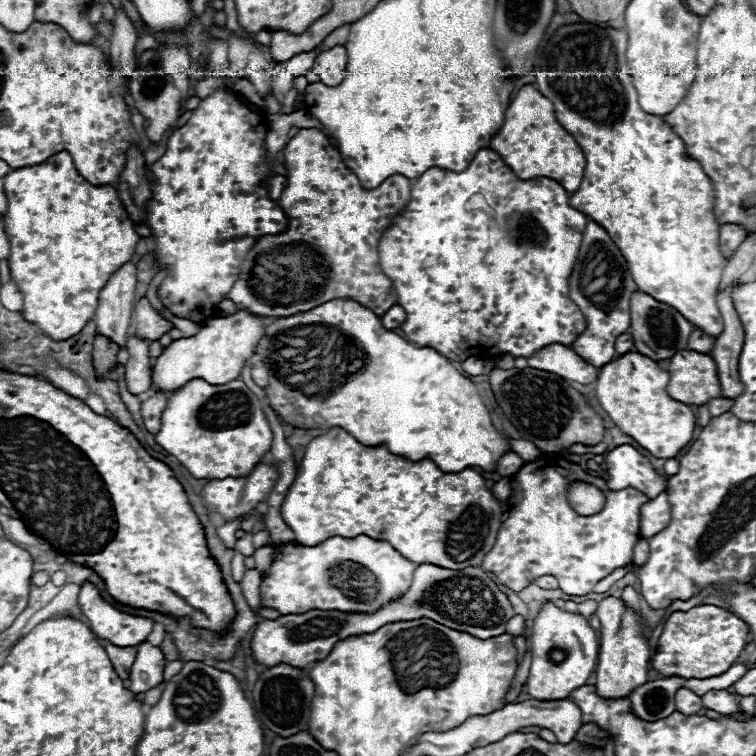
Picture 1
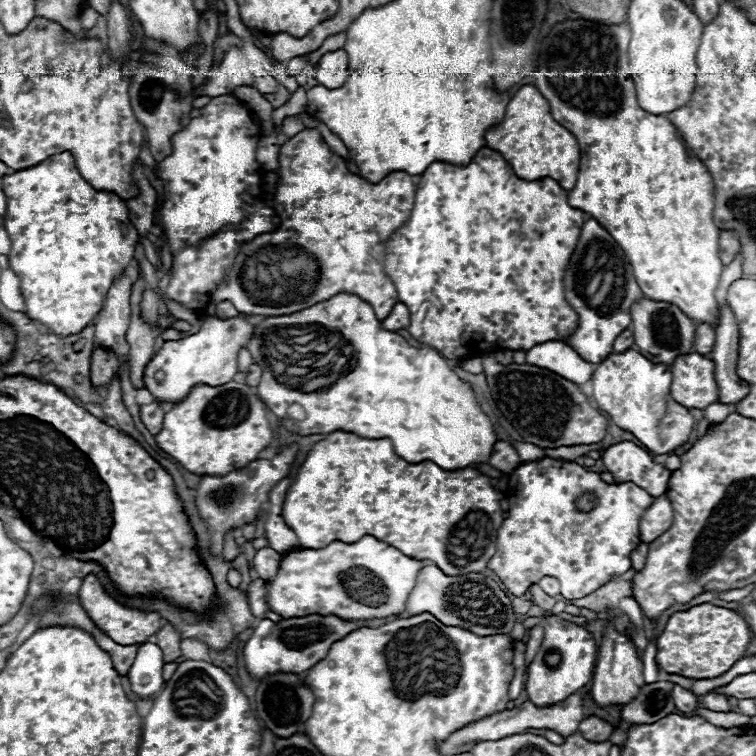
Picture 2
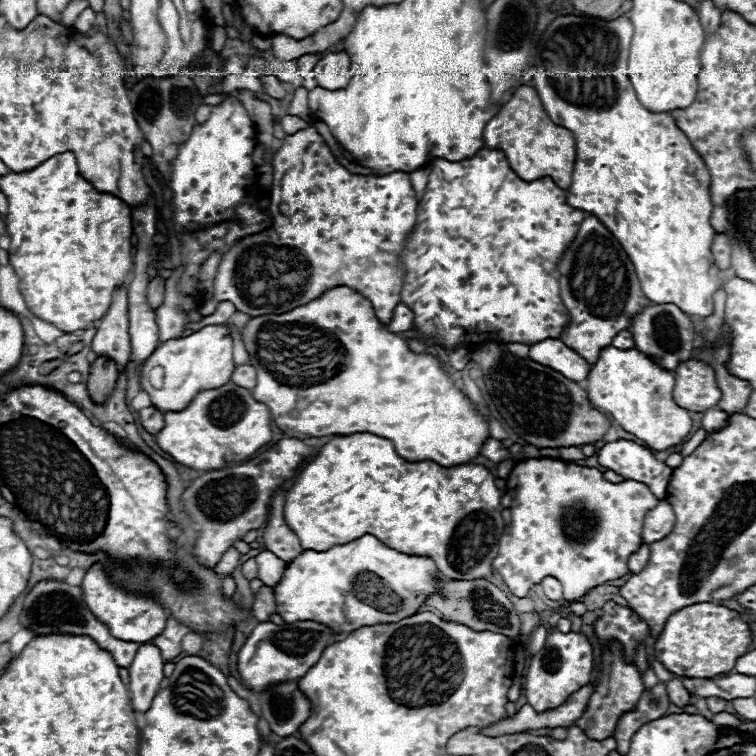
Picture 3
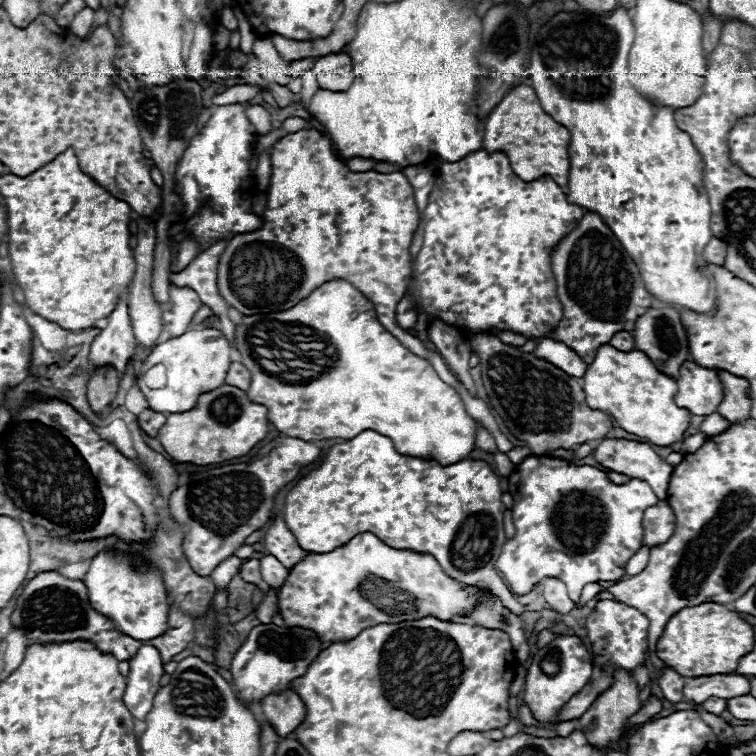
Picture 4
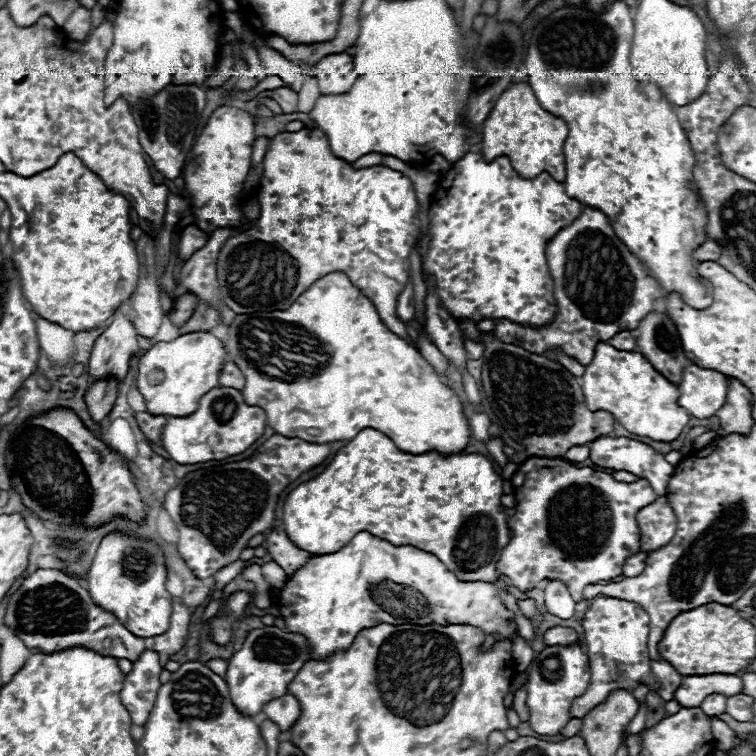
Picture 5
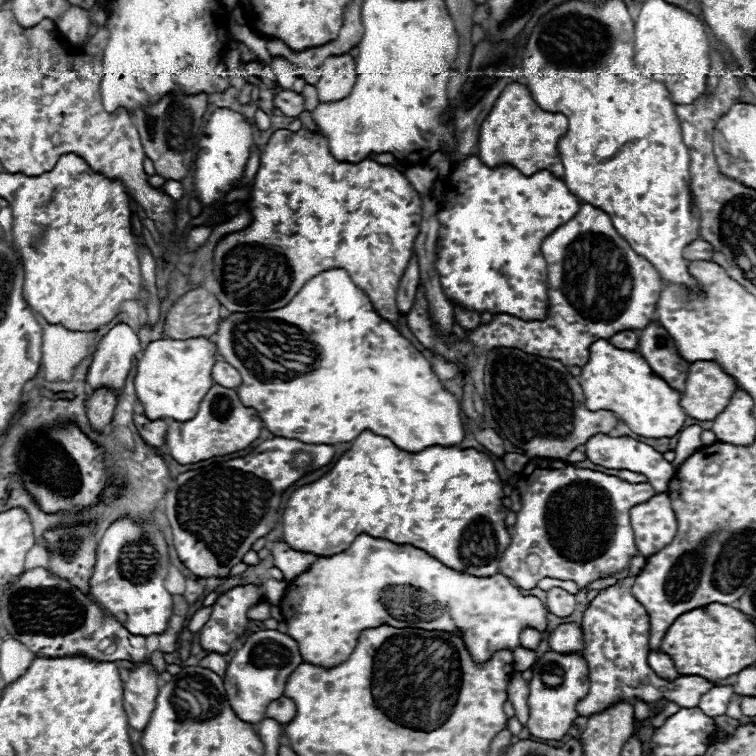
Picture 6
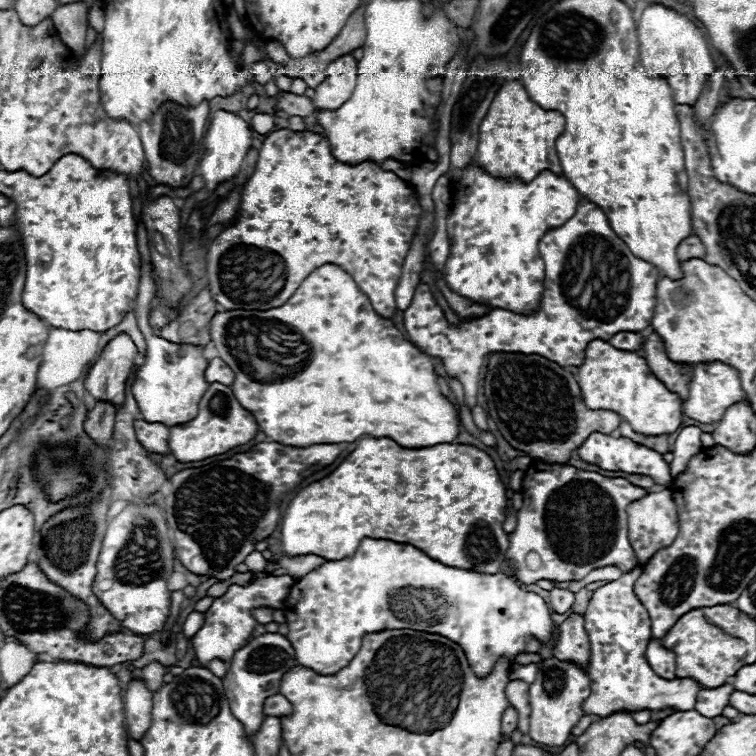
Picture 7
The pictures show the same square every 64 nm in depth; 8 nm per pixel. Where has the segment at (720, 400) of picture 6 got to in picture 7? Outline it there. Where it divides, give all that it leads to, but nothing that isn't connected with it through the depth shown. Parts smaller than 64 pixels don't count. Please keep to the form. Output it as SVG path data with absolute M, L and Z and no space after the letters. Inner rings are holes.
M722 362L714 364L696 364L694 366L694 376L690 382L690 396L682 404L682 412L702 424L716 424L728 410L728 406L734 406L736 402L746 400L746 394L740 386L740 376L732 366L726 366Z

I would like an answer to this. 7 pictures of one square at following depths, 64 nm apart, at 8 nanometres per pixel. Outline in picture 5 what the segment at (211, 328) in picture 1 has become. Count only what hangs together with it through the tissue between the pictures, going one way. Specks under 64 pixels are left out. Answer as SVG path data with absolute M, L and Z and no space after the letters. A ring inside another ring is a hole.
M194 332L178 336L170 342L158 342L138 362L136 386L146 402L146 412L156 416L188 416L196 412L200 398L218 386L218 372L226 360L222 340L214 338L210 332ZM160 368L164 380L156 386L148 382L148 374Z

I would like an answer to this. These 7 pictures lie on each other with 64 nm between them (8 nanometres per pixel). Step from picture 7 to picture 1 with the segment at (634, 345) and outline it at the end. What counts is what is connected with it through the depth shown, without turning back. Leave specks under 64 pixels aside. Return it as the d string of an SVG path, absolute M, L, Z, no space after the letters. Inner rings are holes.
M624 332L624 334L620 334L620 336L616 338L616 352L618 352L618 354L626 354L626 352L630 352L630 350L634 350L632 334L630 334L630 332Z

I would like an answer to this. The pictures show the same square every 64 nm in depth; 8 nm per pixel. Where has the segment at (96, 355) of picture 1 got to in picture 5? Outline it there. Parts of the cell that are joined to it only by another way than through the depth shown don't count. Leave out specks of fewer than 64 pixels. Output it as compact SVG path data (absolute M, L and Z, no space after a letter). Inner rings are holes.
M98 380L86 392L86 408L94 422L102 422L114 408L118 396L116 380Z

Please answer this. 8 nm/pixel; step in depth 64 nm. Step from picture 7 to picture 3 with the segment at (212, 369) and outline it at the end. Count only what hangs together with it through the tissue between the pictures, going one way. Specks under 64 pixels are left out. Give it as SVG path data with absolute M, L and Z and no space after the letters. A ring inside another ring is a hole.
M236 364L230 380L236 382L236 386L244 386L244 388L250 390L256 384L256 370L252 366L248 366L248 364L240 364L240 366Z

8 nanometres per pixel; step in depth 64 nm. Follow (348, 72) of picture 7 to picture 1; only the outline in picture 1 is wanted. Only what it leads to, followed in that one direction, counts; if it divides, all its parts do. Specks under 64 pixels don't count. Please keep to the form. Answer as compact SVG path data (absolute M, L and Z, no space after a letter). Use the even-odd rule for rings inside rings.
M336 46L332 50L322 52L312 68L318 76L320 82L326 86L338 86L344 76L346 76L346 48L344 46Z

